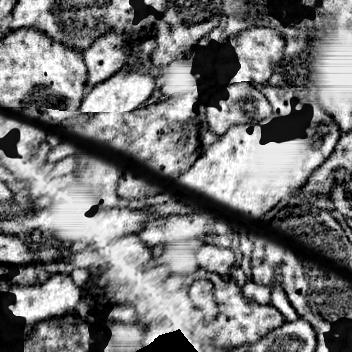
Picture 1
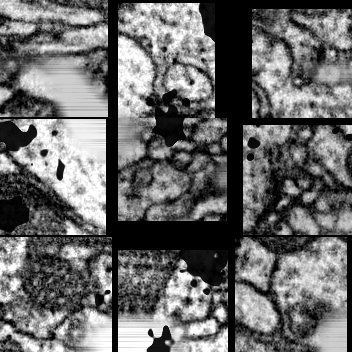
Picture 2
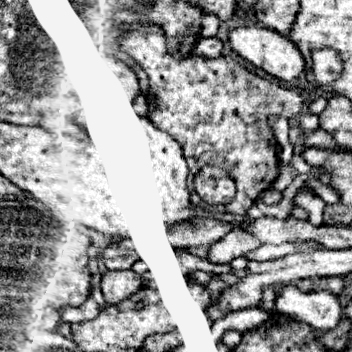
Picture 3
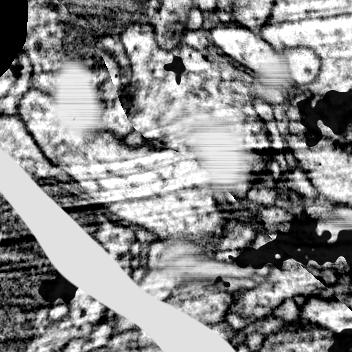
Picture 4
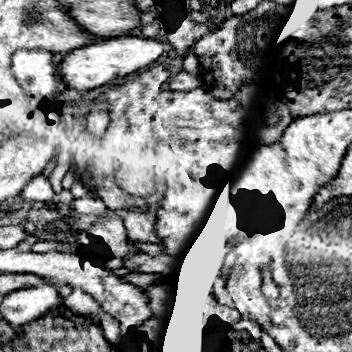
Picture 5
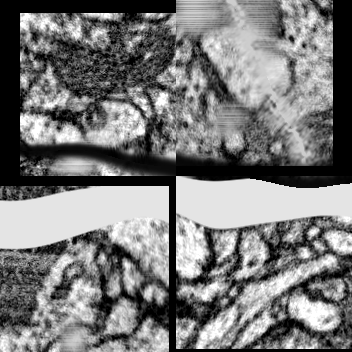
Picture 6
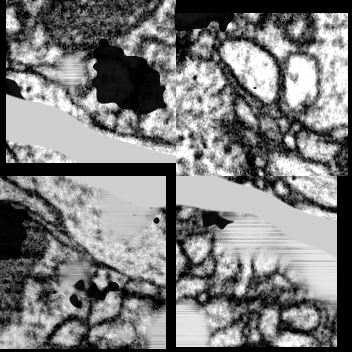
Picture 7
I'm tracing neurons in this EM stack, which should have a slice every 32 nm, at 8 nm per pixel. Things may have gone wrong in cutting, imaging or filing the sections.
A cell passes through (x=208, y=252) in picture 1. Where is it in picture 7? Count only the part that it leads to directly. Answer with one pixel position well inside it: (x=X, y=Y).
(x=107, y=307)

